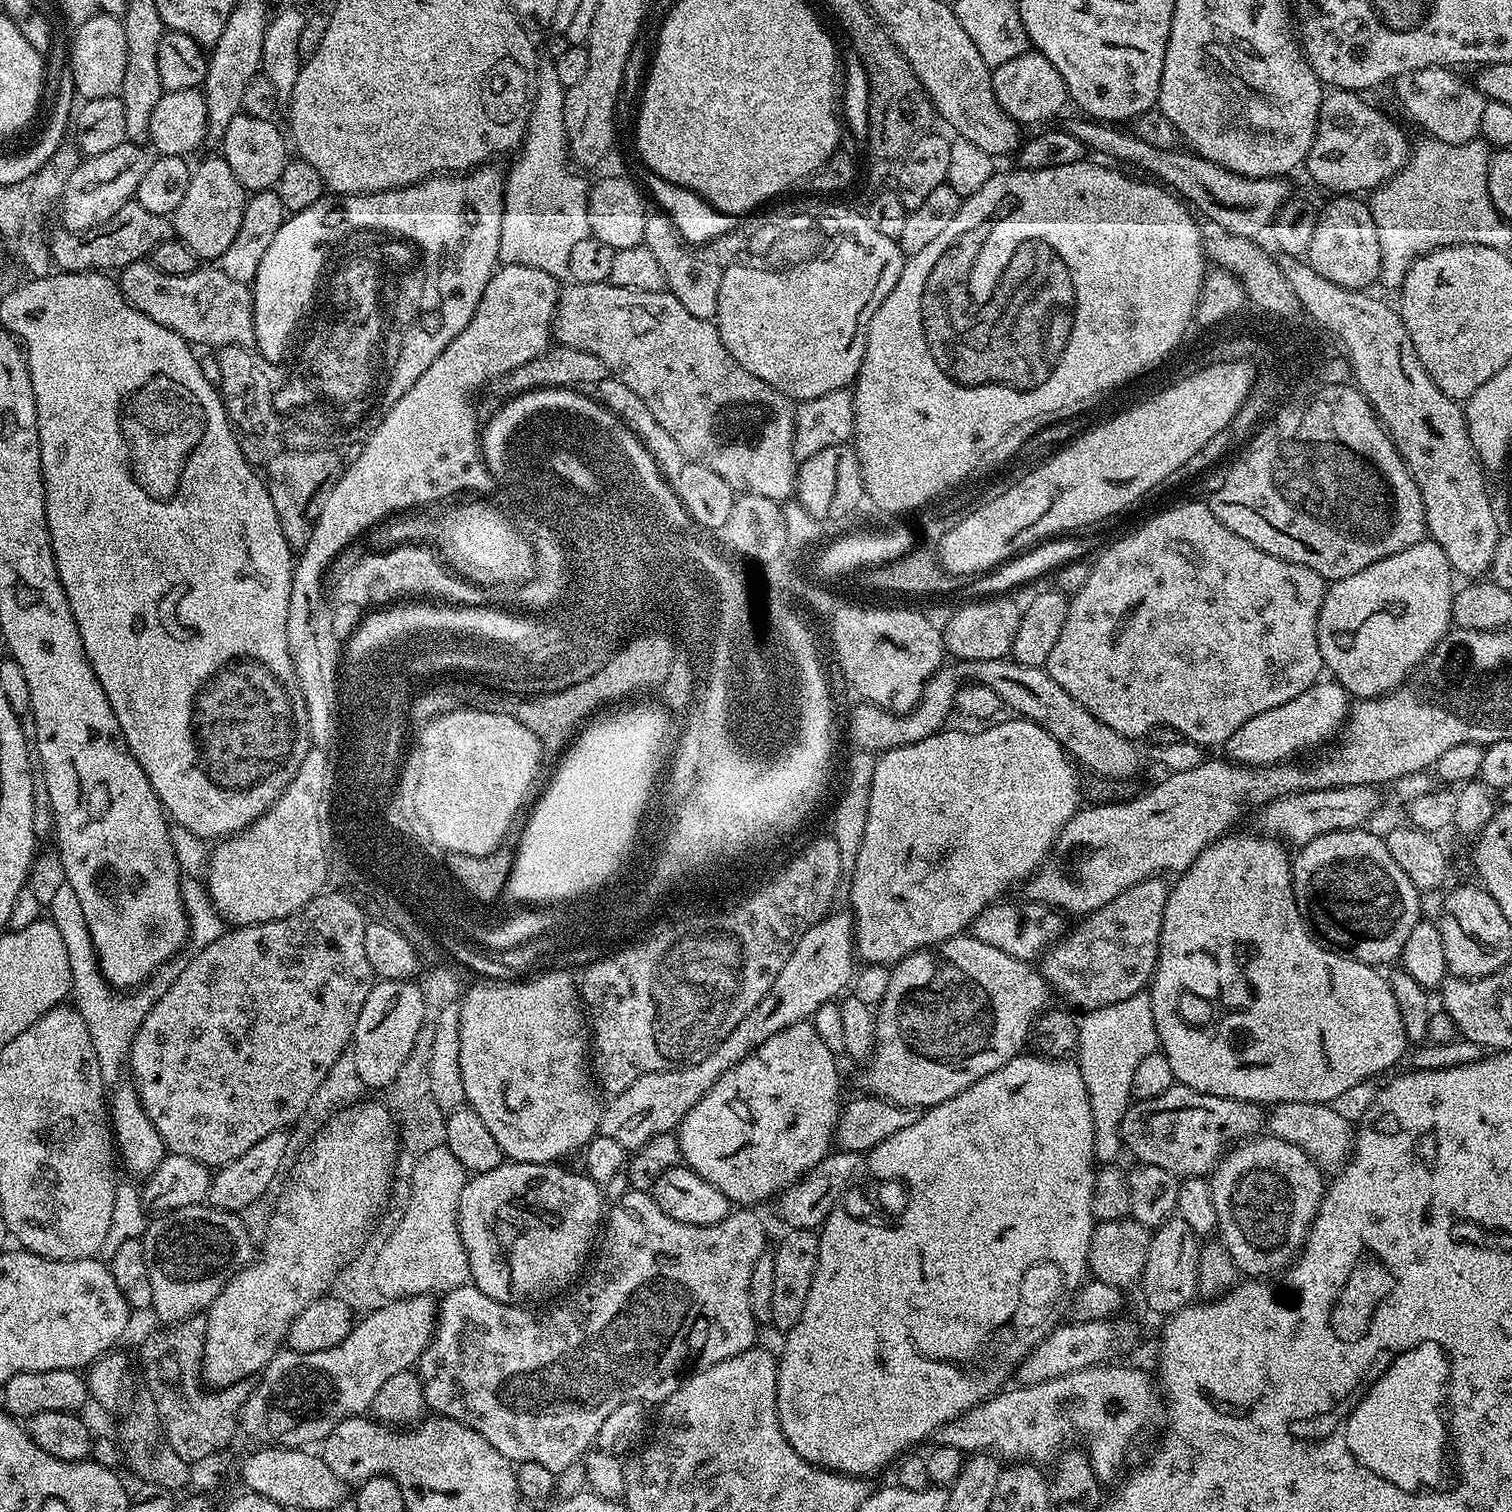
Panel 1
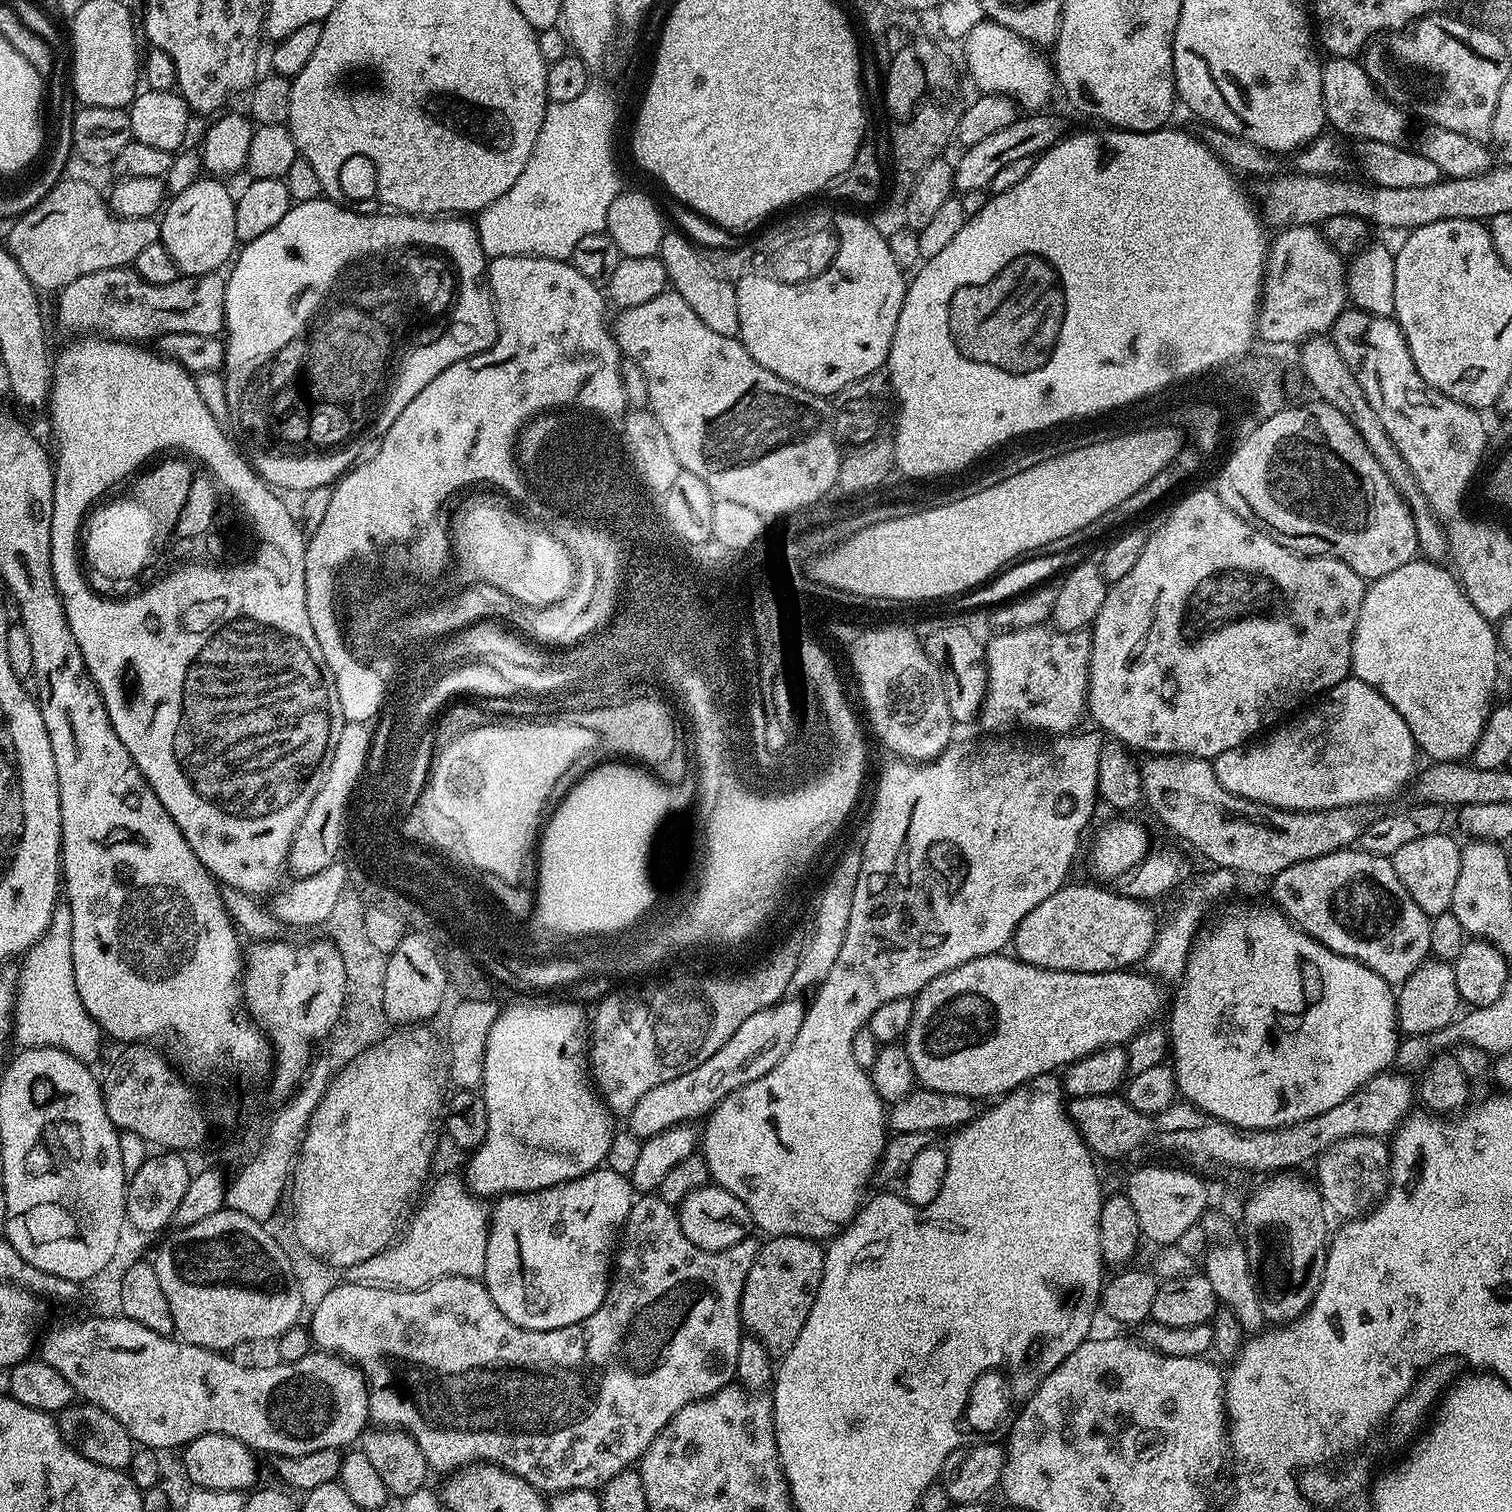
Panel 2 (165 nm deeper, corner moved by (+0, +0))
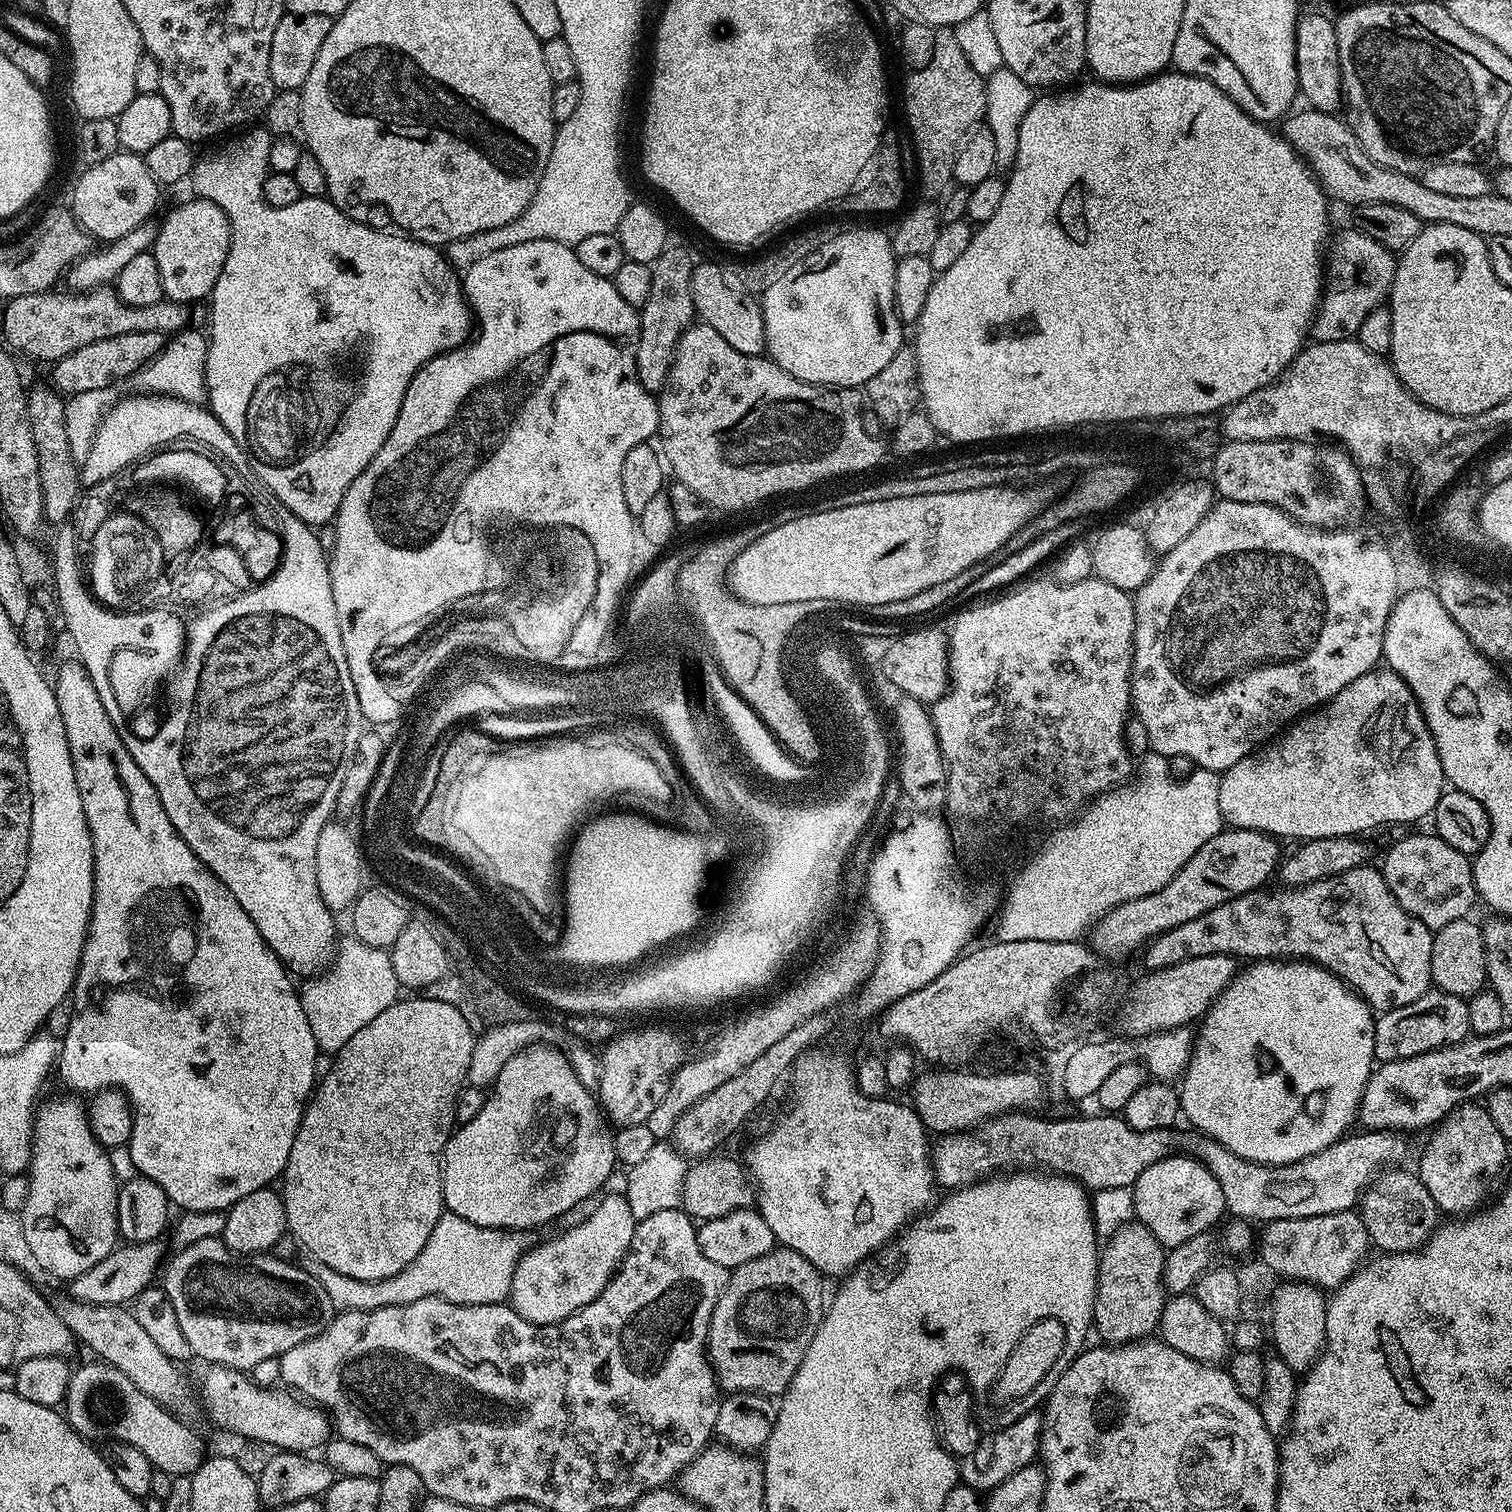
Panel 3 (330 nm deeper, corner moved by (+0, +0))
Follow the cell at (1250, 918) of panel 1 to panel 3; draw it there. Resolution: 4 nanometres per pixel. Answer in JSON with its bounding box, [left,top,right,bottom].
[1178,958,1376,1166]

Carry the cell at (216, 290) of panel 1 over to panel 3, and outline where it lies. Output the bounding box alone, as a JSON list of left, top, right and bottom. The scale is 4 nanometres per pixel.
[3,286,190,362]

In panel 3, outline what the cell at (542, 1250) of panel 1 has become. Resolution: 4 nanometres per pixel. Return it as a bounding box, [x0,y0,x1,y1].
[510,1195,637,1325]

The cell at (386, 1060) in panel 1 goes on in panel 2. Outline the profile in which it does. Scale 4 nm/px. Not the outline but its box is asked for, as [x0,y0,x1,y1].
[382,931,449,1026]

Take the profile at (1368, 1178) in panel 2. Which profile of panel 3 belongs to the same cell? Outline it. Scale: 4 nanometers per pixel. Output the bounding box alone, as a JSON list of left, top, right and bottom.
[1358,1166,1438,1253]

